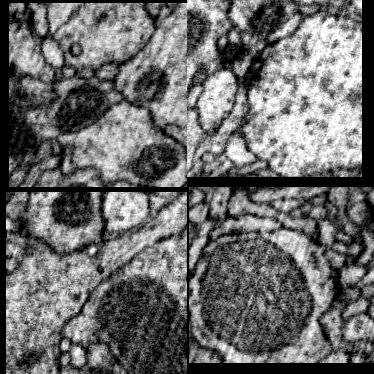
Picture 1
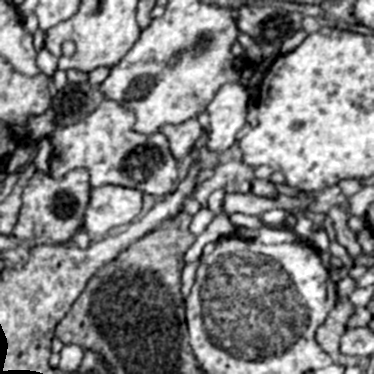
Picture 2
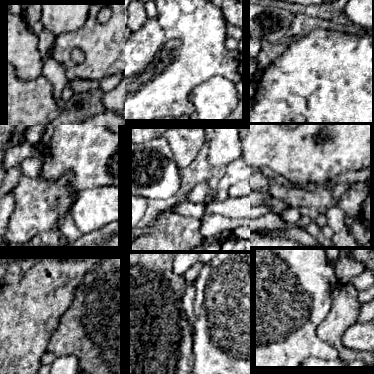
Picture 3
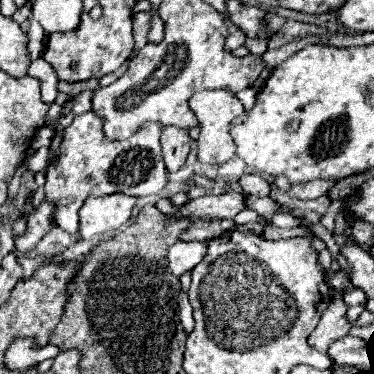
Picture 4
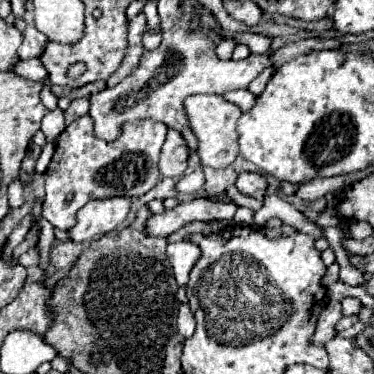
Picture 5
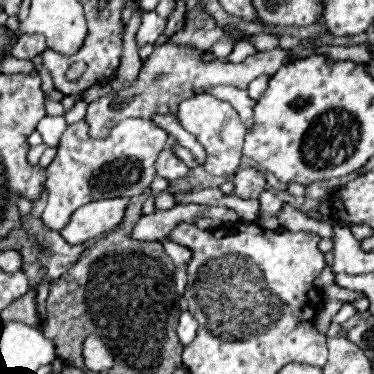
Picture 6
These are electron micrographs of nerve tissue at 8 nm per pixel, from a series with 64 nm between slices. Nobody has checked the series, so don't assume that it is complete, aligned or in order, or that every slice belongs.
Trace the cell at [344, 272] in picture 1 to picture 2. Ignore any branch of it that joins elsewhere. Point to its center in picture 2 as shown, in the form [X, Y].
[347, 286]

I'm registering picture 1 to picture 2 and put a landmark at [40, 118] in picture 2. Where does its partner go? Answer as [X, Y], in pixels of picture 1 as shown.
[49, 120]

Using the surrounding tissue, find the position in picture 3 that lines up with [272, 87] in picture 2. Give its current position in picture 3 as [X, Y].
[270, 84]

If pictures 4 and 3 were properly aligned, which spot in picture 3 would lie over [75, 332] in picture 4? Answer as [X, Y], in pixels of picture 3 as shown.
[70, 341]

